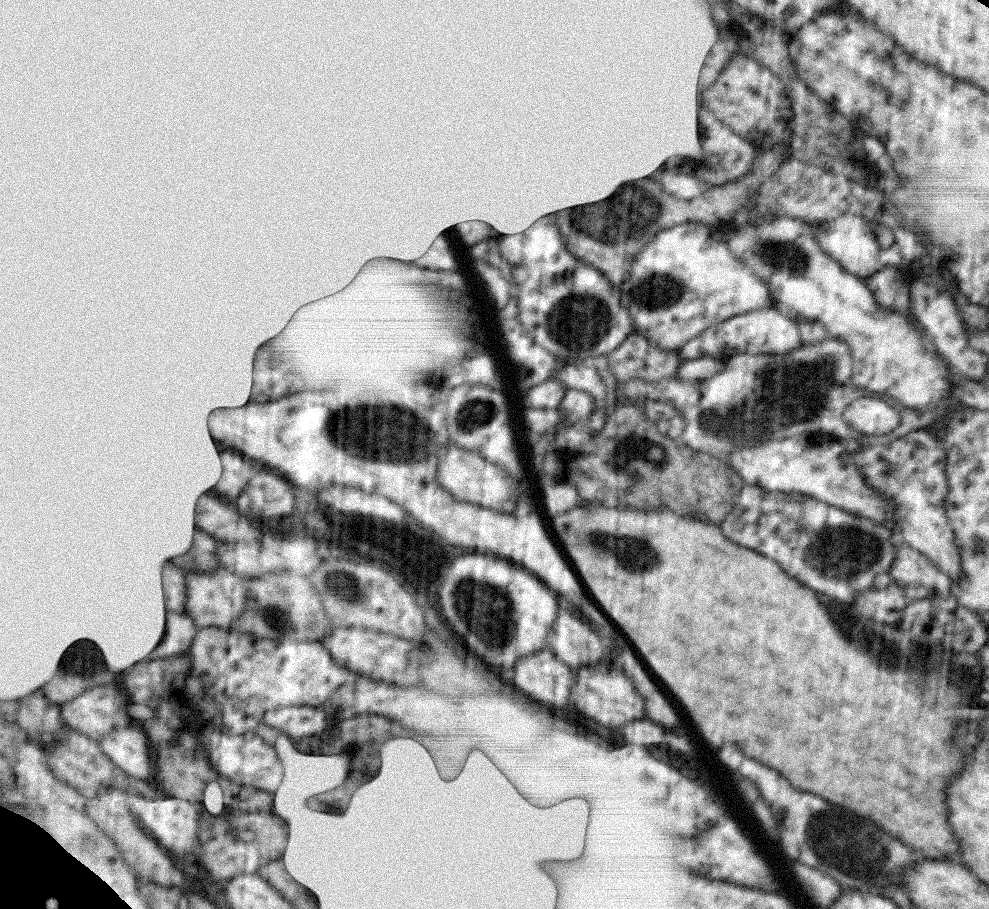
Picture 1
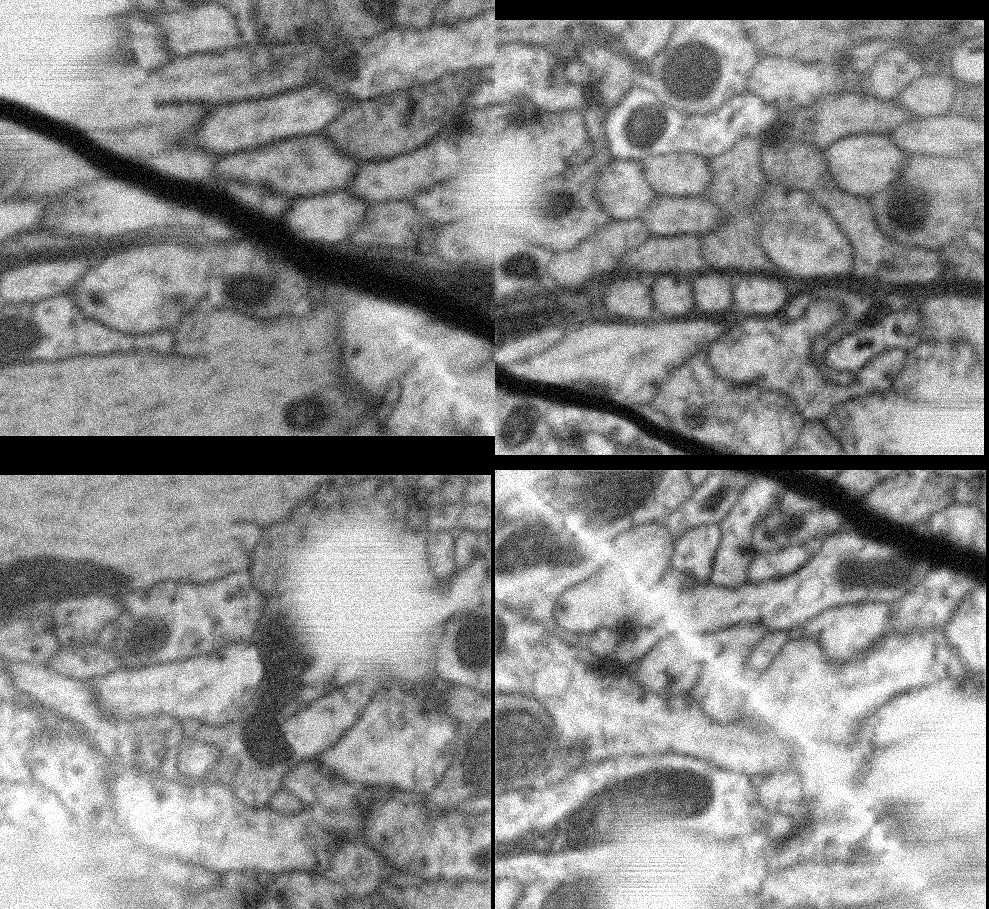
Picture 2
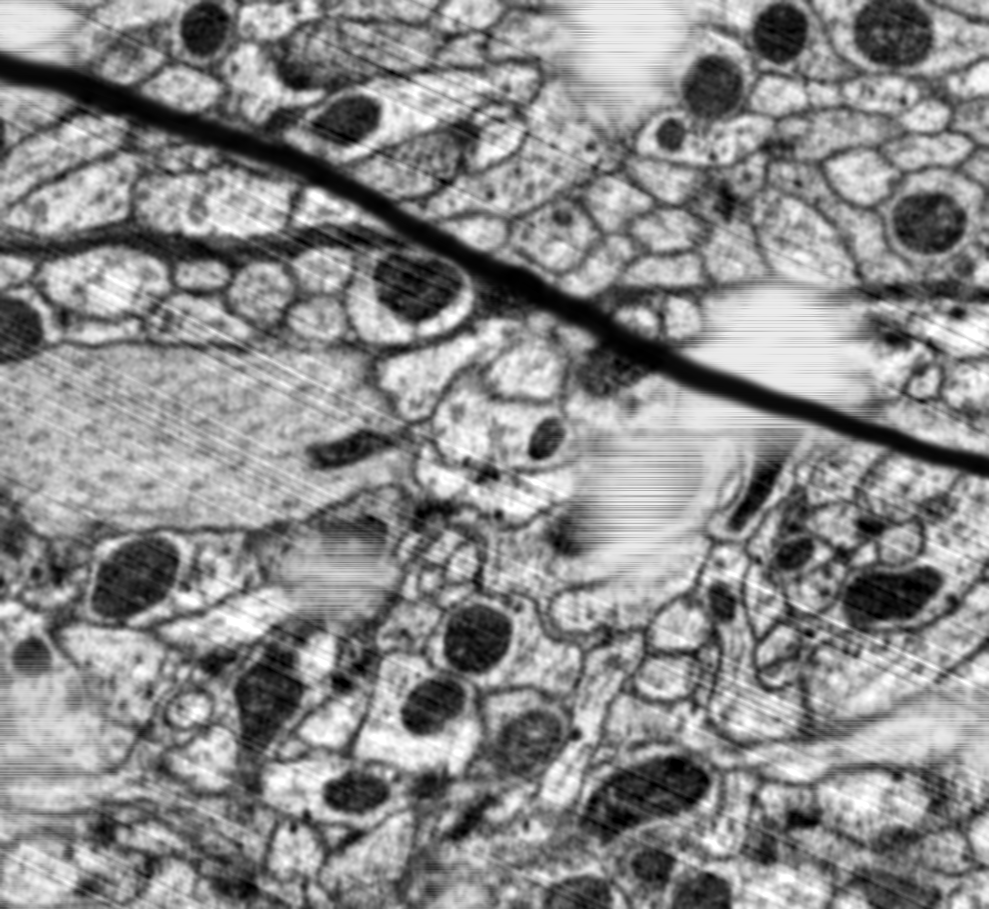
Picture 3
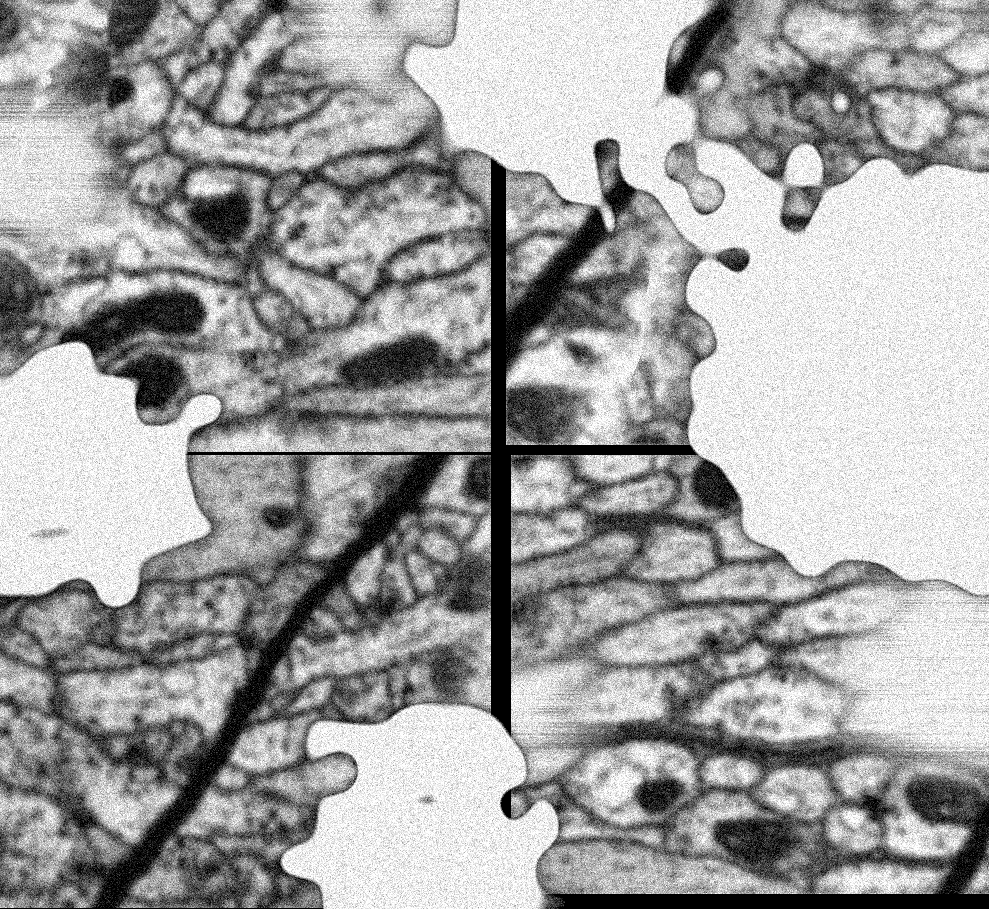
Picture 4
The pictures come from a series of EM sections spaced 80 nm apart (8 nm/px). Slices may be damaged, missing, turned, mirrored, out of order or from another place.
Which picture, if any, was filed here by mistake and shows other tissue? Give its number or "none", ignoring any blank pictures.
none

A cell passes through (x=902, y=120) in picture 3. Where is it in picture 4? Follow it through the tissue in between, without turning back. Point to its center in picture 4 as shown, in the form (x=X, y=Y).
(x=976, y=55)

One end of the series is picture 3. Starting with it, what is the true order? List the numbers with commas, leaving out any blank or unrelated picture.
3, 1, 2, 4

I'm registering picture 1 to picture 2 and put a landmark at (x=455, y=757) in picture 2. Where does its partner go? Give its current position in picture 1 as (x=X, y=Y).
(x=666, y=238)

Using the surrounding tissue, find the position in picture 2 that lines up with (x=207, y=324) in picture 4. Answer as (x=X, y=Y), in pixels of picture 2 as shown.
(x=710, y=808)

